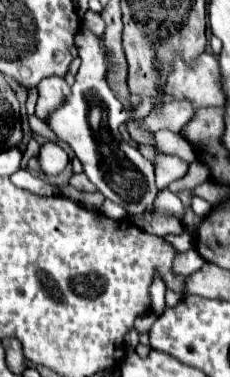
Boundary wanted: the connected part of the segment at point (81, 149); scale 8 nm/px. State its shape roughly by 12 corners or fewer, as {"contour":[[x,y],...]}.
{"contour":[[82,27],[72,95],[46,125],[128,215],[150,209],[154,165],[118,137],[128,113]]}

